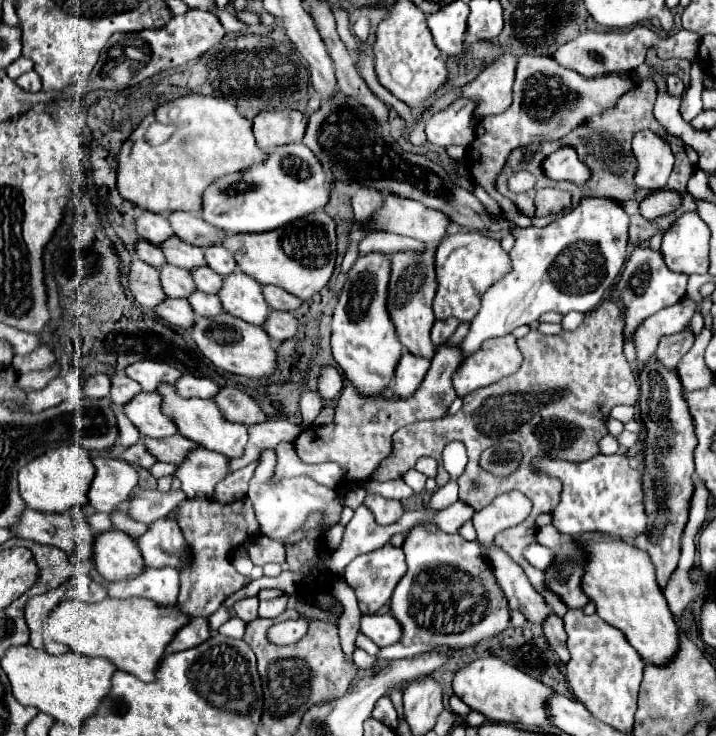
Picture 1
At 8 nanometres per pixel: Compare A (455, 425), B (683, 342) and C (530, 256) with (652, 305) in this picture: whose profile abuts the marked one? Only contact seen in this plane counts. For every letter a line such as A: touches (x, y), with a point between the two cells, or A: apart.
A: touches (623, 329)
B: apart
C: touches (621, 269)

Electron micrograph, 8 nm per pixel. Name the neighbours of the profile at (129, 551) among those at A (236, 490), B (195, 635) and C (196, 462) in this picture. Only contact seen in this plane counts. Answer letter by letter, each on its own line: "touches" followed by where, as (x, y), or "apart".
A: apart
B: apart
C: apart

